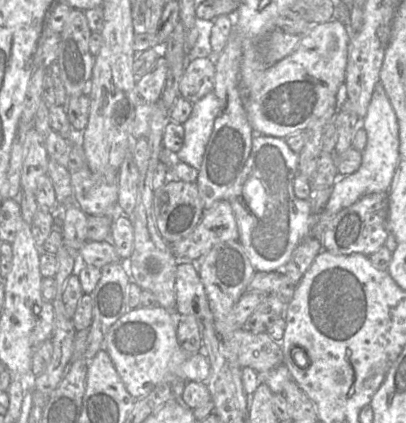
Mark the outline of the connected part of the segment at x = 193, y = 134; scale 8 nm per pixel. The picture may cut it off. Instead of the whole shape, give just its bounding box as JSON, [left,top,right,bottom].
[177,92,219,171]

